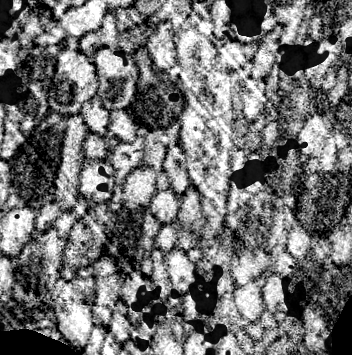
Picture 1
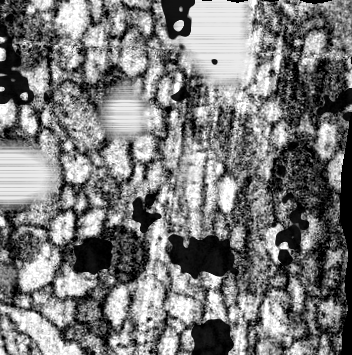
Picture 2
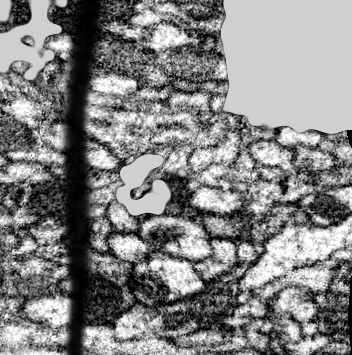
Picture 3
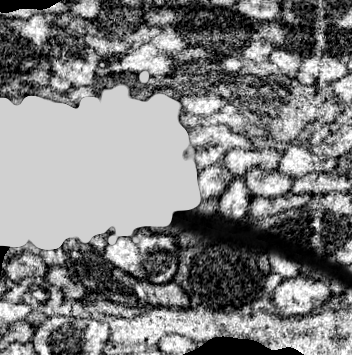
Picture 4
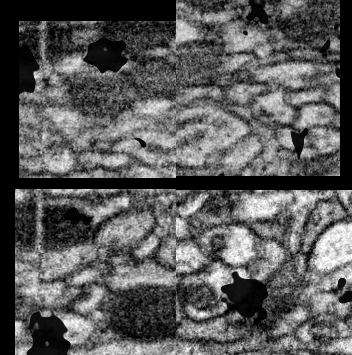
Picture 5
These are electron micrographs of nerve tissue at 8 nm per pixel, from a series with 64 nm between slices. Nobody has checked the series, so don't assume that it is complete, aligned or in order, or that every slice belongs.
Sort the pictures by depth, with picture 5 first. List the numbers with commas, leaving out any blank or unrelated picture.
5, 4, 3, 2, 1

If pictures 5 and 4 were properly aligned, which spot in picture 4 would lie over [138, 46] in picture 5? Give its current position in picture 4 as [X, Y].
[222, 46]

